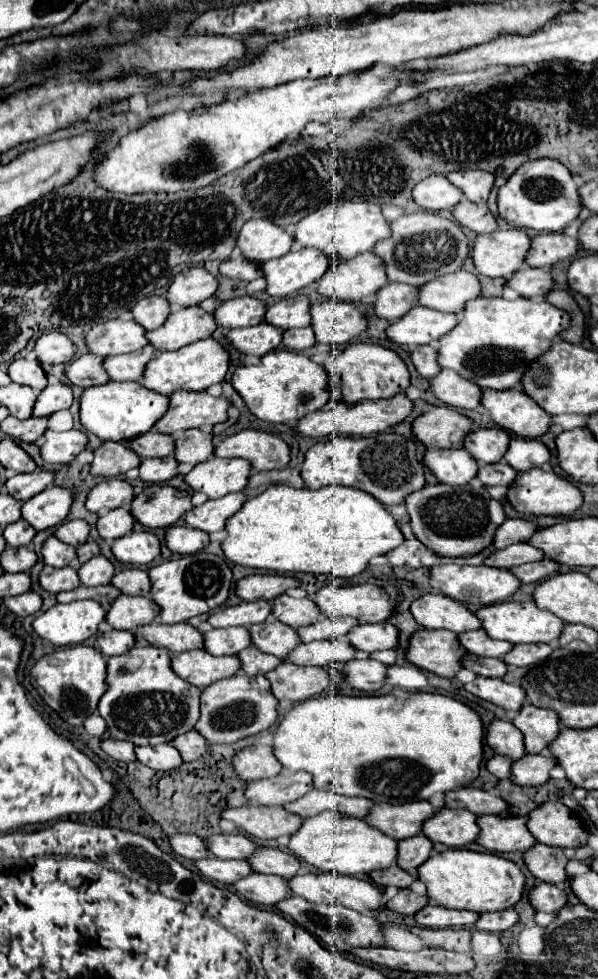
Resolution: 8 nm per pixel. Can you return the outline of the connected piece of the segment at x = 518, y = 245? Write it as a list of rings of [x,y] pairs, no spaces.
[[[496,230],[476,238],[472,260],[476,270],[488,278],[510,278],[526,260],[532,238],[520,230]]]

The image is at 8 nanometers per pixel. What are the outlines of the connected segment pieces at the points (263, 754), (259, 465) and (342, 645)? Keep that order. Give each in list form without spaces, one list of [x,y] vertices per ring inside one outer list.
[[[250,746],[240,750],[234,756],[234,768],[236,774],[246,780],[260,780],[260,778],[272,778],[282,772],[280,764],[276,764],[276,758],[272,756],[272,746]]]
[[[242,430],[234,436],[228,436],[226,440],[222,440],[216,446],[214,454],[220,458],[246,458],[252,462],[254,472],[286,468],[290,462],[290,446],[278,434],[270,434],[270,432],[262,432],[262,430]]]
[[[346,638],[340,640],[318,640],[300,644],[292,654],[288,654],[288,662],[304,664],[304,666],[332,666],[334,662],[346,664],[350,658],[356,658],[356,650],[348,644]]]

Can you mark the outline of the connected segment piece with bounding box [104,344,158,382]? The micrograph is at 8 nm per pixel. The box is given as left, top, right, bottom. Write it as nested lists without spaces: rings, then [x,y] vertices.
[[[148,344],[142,350],[128,352],[124,356],[110,356],[104,362],[104,368],[106,368],[110,380],[118,380],[118,382],[134,380],[134,382],[140,382],[140,376],[144,374],[144,368],[146,368],[148,360],[152,360],[152,356],[156,352],[158,350]]]

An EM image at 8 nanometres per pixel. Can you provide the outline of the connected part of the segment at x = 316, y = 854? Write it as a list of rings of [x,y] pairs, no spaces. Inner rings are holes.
[[[320,812],[314,818],[306,818],[288,844],[296,858],[306,860],[324,872],[338,872],[348,876],[370,874],[372,870],[384,870],[396,864],[398,840],[384,836],[378,828],[368,826],[364,818],[344,816],[340,812]]]

